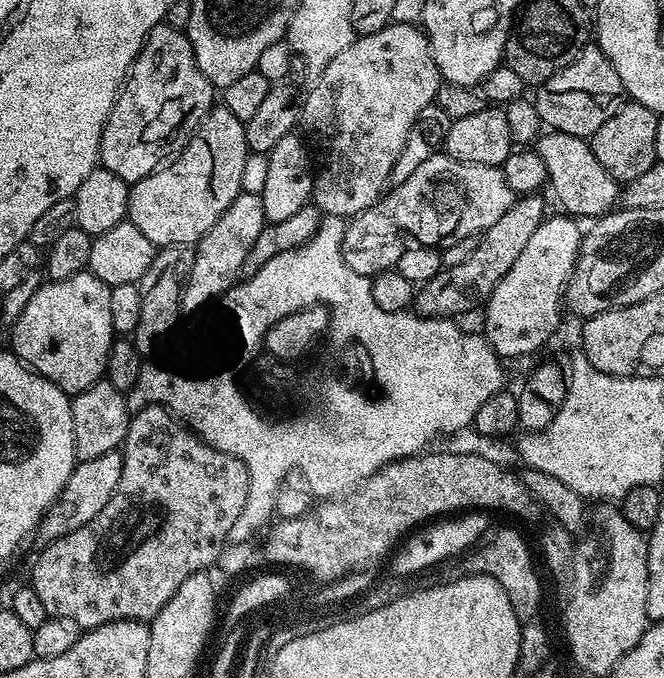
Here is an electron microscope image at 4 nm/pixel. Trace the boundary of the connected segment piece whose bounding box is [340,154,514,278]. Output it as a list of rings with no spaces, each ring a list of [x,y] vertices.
[[[437,154],[426,158],[426,162],[422,162],[422,166],[418,166],[418,170],[406,178],[406,182],[389,187],[374,206],[347,221],[340,252],[350,270],[371,278],[388,268],[395,268],[409,243],[408,236],[413,236],[416,239],[413,241],[420,246],[440,246],[455,239],[476,236],[483,233],[485,228],[494,226],[494,222],[498,222],[498,218],[510,210],[513,199],[510,186],[506,186],[503,167],[458,162],[447,154]]]

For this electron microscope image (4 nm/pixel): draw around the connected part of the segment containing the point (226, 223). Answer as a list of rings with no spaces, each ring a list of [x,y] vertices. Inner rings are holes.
[[[241,191],[238,198],[230,202],[222,218],[218,218],[218,222],[214,222],[200,243],[195,245],[194,266],[184,284],[184,292],[180,295],[180,307],[185,313],[196,312],[208,303],[211,305],[219,301],[241,279],[242,262],[246,262],[246,254],[250,254],[250,246],[254,246],[254,238],[262,234],[265,223],[260,194]]]

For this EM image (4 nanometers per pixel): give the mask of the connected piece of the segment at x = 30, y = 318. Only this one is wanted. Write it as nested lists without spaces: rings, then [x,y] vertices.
[[[87,270],[70,278],[48,280],[26,303],[26,308],[10,328],[11,351],[19,356],[32,371],[45,376],[57,384],[63,392],[75,394],[94,386],[106,373],[108,351],[114,339],[110,326],[110,288],[101,282],[93,272]]]

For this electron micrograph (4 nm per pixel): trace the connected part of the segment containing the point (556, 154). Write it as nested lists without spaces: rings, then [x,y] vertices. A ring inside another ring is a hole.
[[[548,130],[536,139],[534,150],[542,162],[546,162],[550,188],[560,196],[568,196],[567,215],[573,218],[599,218],[617,207],[621,185],[602,166],[602,162],[594,158],[594,150],[585,137]]]

